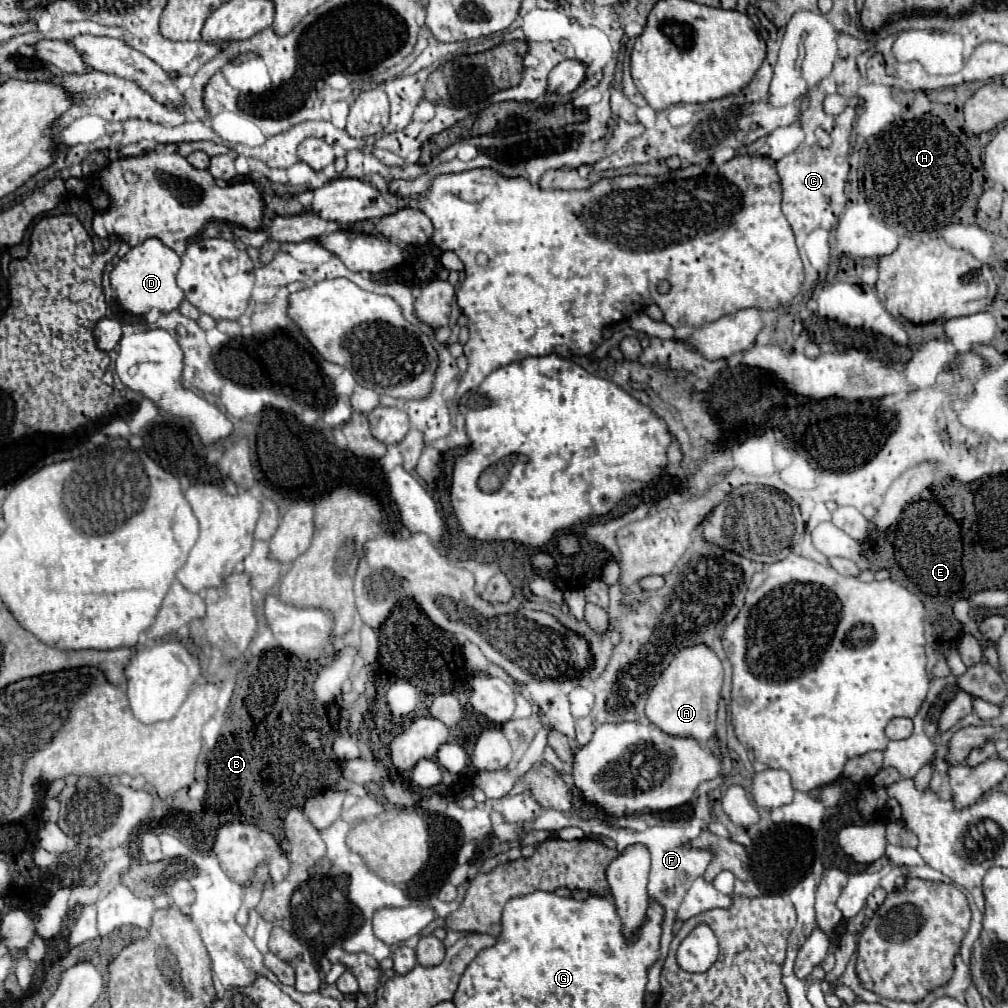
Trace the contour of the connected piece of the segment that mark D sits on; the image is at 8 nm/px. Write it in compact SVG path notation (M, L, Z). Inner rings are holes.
M149 238L143 244L131 248L111 272L111 286L117 292L119 304L133 314L145 314L151 308L159 308L161 312L171 312L179 308L179 304L185 300L183 290L175 284L179 266L179 256L155 238Z

